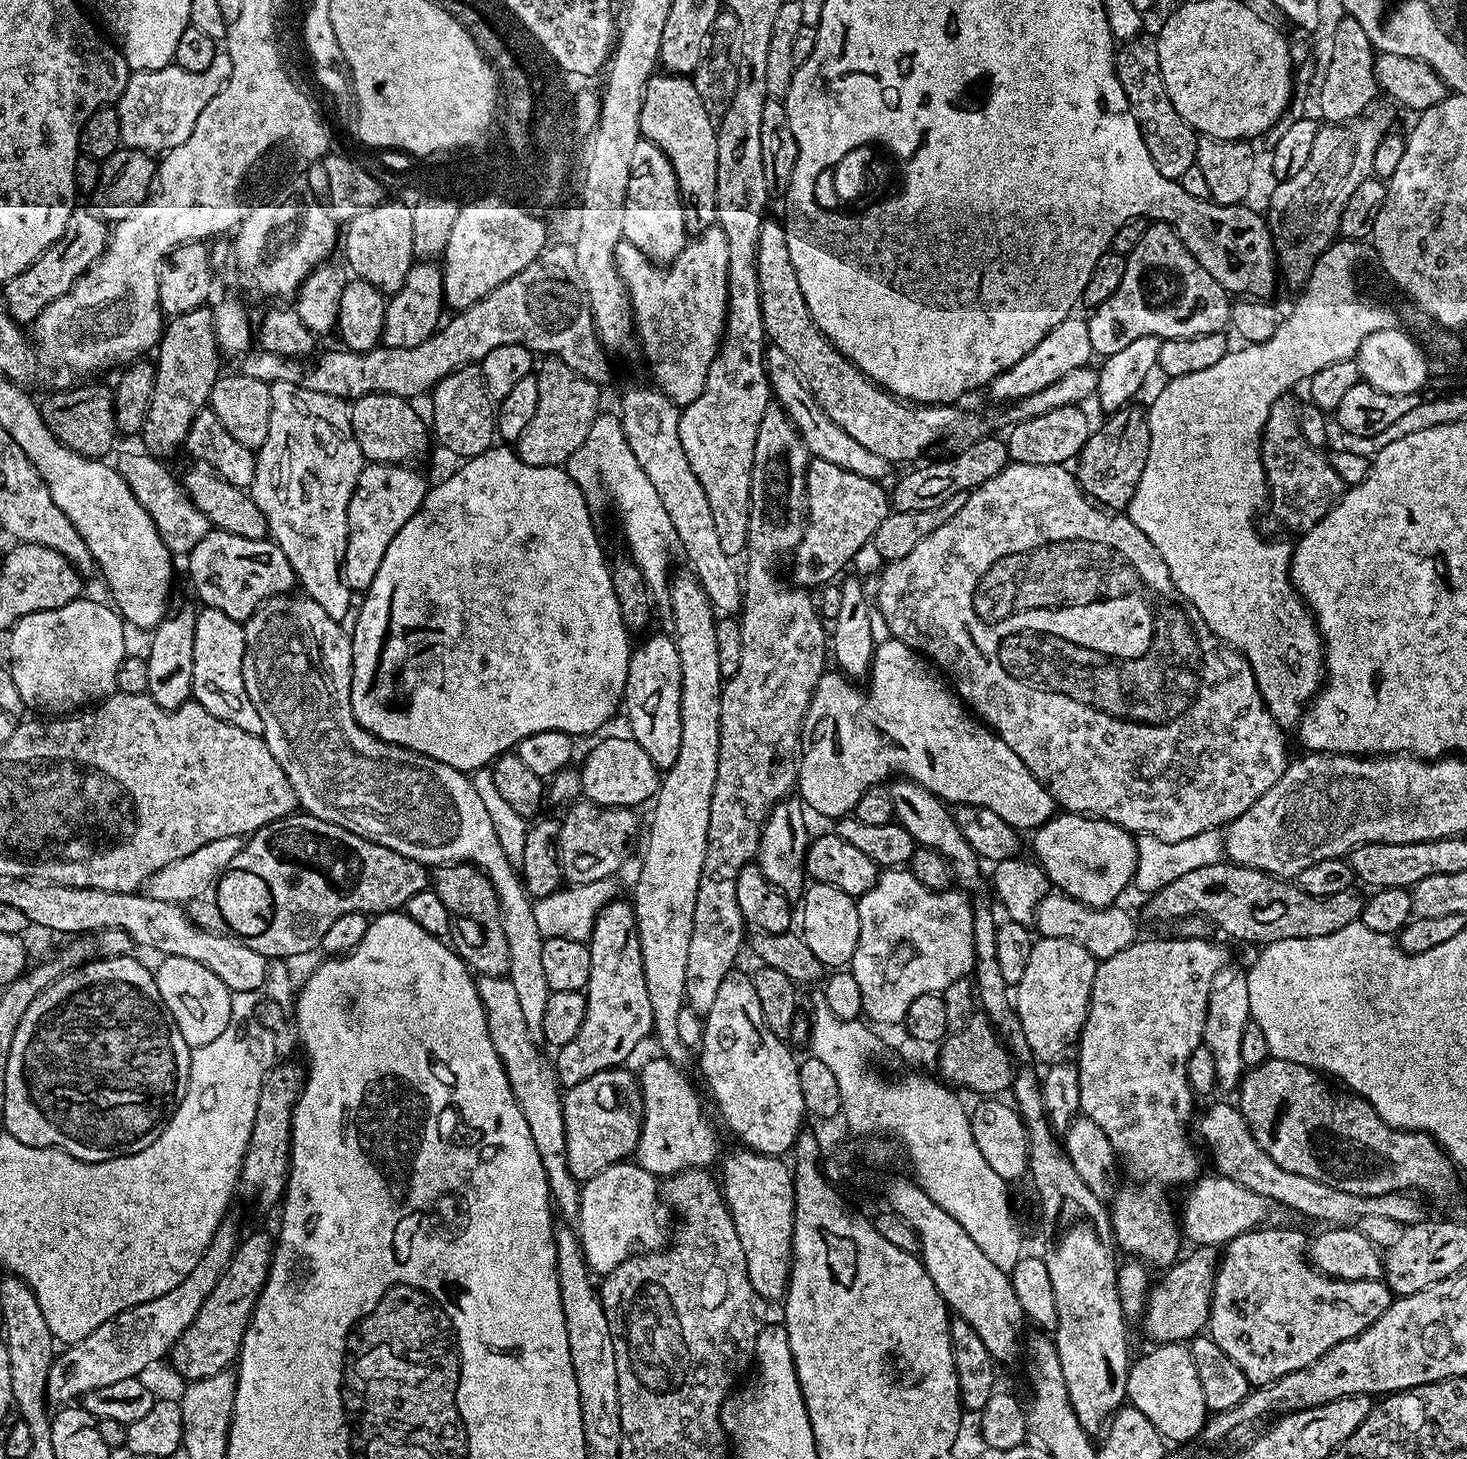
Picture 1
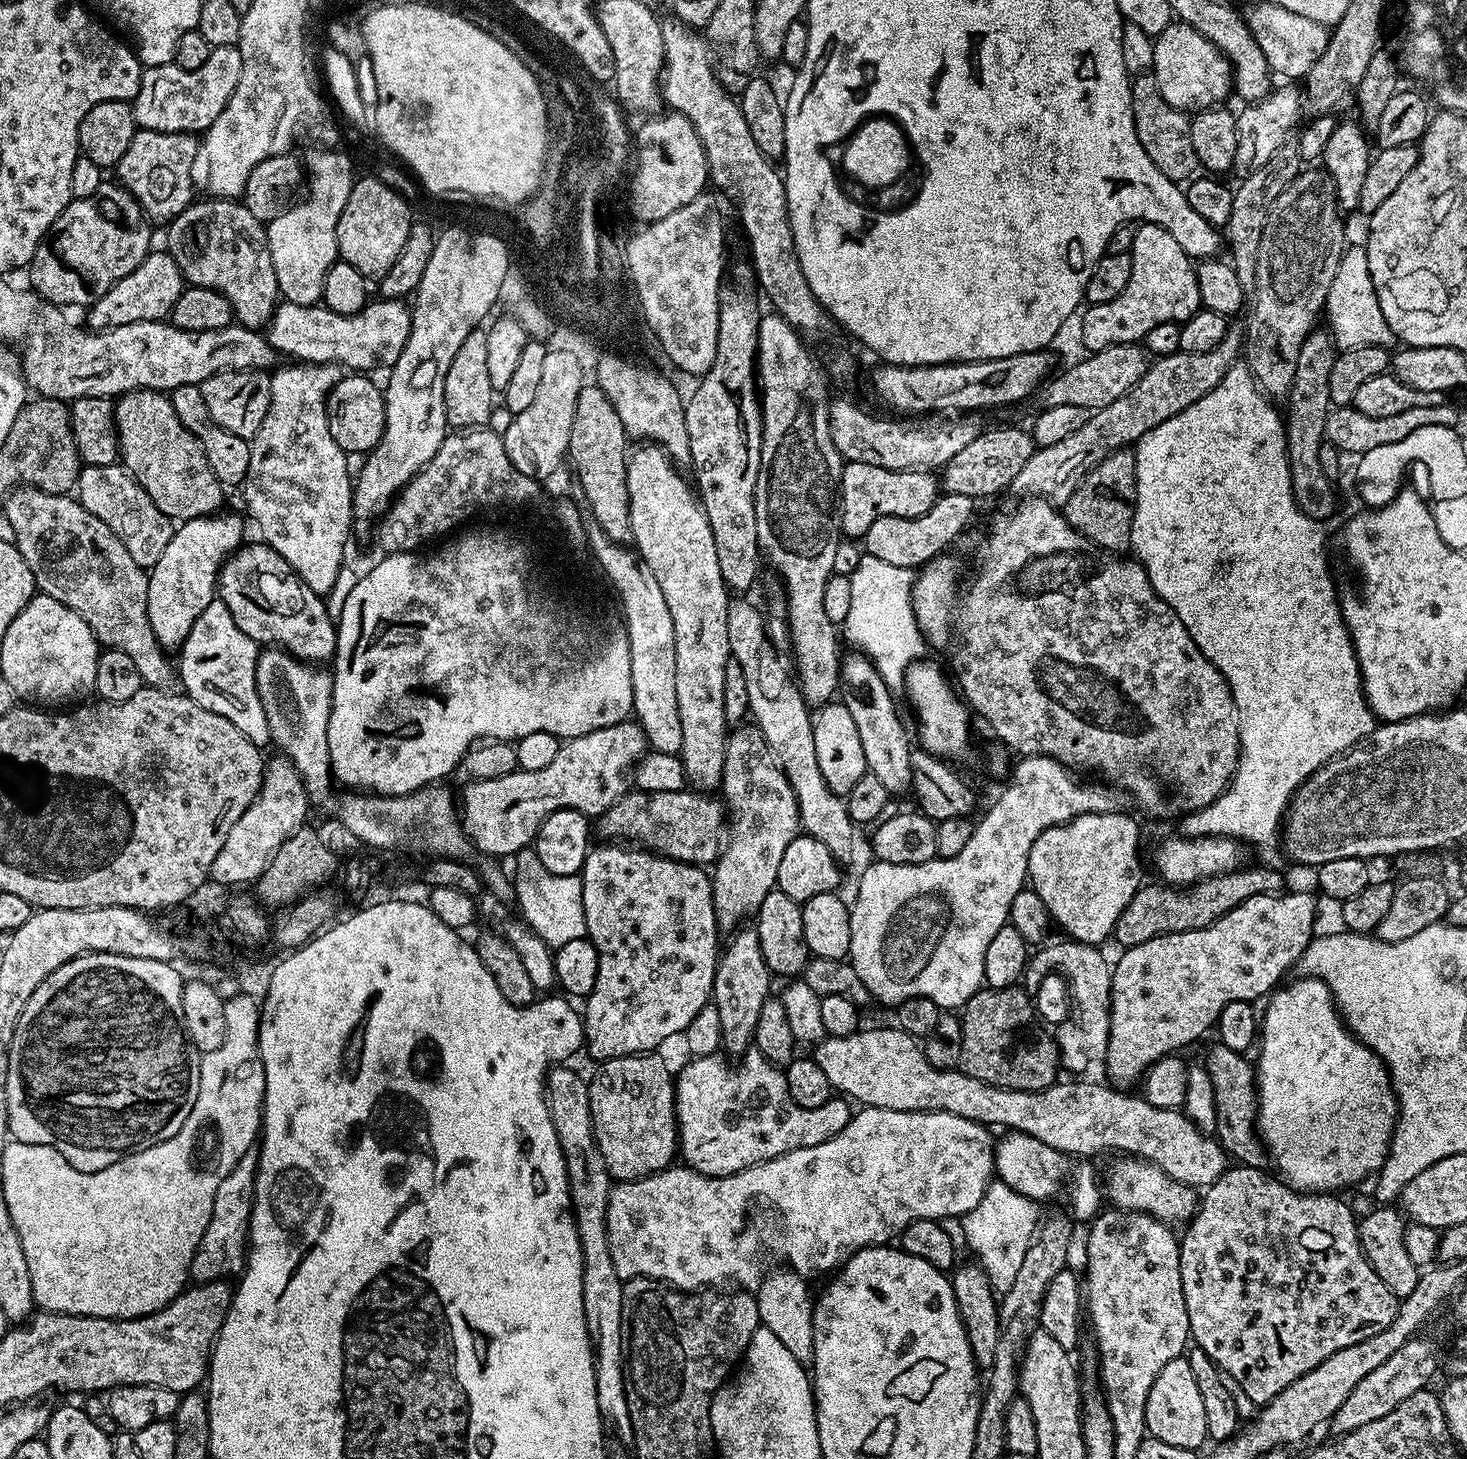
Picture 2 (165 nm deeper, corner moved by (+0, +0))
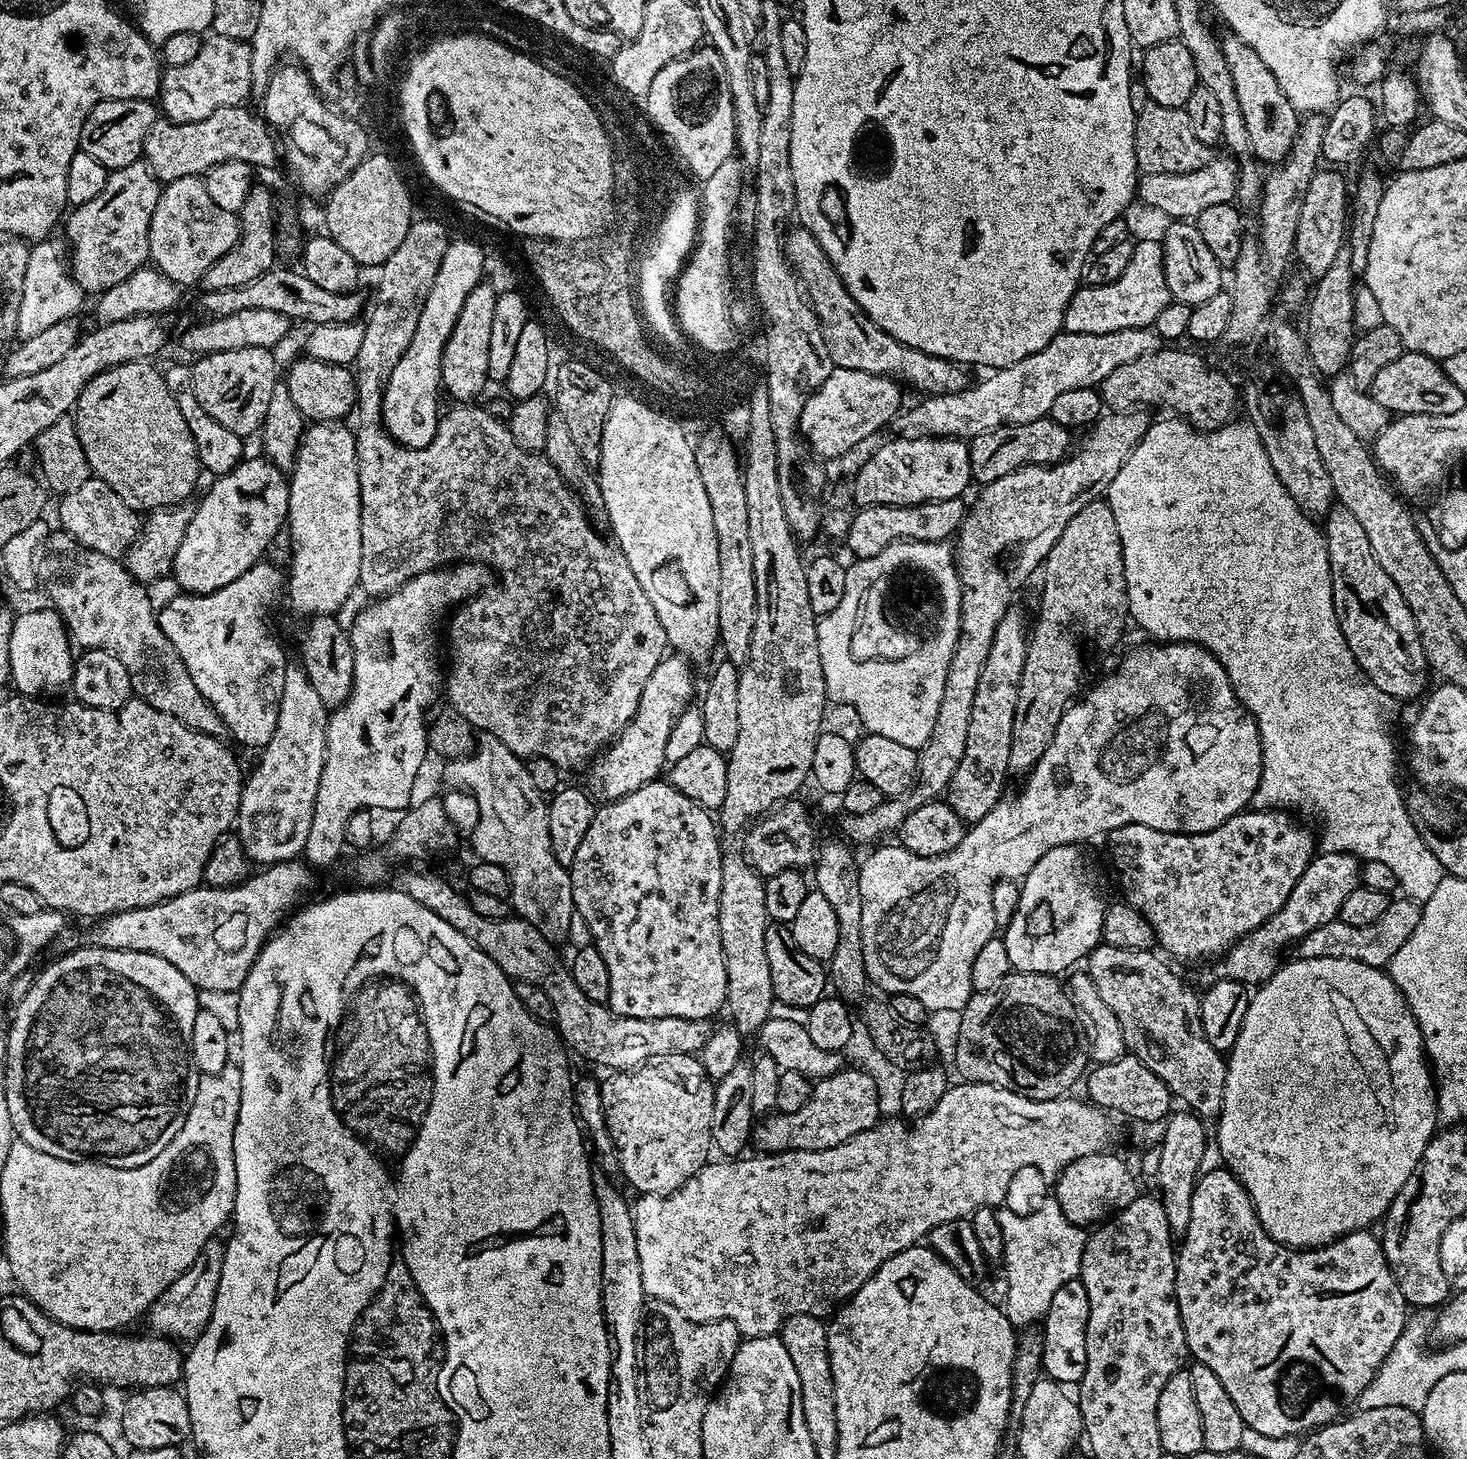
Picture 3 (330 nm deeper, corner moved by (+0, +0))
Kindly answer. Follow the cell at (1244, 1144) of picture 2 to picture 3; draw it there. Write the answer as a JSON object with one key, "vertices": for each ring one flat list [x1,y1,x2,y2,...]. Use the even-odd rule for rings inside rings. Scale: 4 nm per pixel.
{"vertices":[[1101,943,1086,957,1088,976,1098,986,1098,994,1102,994,1102,1002,1114,1010,1114,1018,1118,1018,1118,1026,1122,1026,1124,1047,1131,1055,1138,1057,1166,1086,1173,1097,1180,1100,1185,1109,1191,1110,1205,1121,1212,1122,1224,1109,1224,1087,1226,1086,1227,1059,1210,1042,1206,1042,1206,1034,1200,1021,1200,996,1192,993,1178,977,1172,973,1173,965,1167,959,1159,960,1155,951,1122,950,1118,946]]}

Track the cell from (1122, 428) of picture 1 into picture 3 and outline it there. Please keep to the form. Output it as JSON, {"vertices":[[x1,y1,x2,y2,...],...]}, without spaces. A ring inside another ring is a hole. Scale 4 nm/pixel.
{"vertices":[[1101,498,1091,500,1070,522,1066,522,1066,530,1062,530,1062,538,1054,542,1050,554,1044,559,1042,573,1044,572,1044,589,1040,592,1040,614,1036,618,1036,626,1032,626,1028,638,1028,653,1026,662,1022,670,1022,678,1018,686,1018,702,1014,706,1014,730,1012,731,1012,741,1010,742,1010,762,1008,771,1013,777,1027,777,1028,773,1035,768,1038,758,1046,754,1046,746,1054,742,1054,730,1058,730,1058,722,1062,722,1066,709,1072,707,1074,701,1081,695,1084,684,1084,655,1092,652,1097,648,1100,652,1108,652,1124,636,1124,627,1129,627,1130,617,1128,614,1128,595,1126,594,1126,566,1122,558,1122,538,1118,538,1118,522,1114,522,1114,510,1108,505,1107,499]]}

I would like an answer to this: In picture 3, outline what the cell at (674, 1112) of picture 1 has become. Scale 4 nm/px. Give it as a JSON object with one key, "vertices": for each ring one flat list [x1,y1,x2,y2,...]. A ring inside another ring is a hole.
{"vertices":[[845,1066,833,1076,822,1081,824,1088,824,1108,809,1106,793,1112,776,1112,763,1117,764,1120,752,1129,751,1143,757,1144,764,1154,773,1152,813,1152,826,1150,870,1130,881,1119,880,1088,868,1072]]}

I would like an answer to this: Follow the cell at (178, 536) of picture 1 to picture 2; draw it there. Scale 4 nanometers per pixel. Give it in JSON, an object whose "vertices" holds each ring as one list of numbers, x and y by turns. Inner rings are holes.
{"vertices":[[119,463,110,466,84,466,78,477,78,499,80,504,94,514,94,518,102,518,106,526,130,550,130,558,138,566,152,569,162,558,166,545,170,542,174,531,173,521,168,519,154,502,150,502,150,494,142,490,140,483,134,479,131,472]]}

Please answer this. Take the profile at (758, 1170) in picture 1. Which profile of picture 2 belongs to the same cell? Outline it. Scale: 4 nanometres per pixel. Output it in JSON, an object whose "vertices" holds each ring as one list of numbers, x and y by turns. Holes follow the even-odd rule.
{"vertices":[[776,1266,754,1292,762,1327,775,1334,782,1341,782,1346,786,1346,786,1350,790,1350,790,1354,794,1354,794,1358,798,1358,798,1362,805,1366,811,1365,814,1358,814,1292,808,1289,808,1284,805,1277,791,1268]]}

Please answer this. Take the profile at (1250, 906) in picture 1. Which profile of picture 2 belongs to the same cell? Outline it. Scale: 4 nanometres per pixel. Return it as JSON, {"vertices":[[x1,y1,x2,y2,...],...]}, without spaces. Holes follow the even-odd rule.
{"vertices":[[1241,866,1234,872,1223,872,1199,880,1191,886,1176,887,1163,882,1145,883,1136,891,1134,898,1130,898,1126,910,1118,914,1114,940,1120,943,1121,949,1133,948,1142,946,1142,942,1150,942,1150,938,1155,936,1205,928,1234,910,1234,906,1246,902,1246,898,1254,898,1258,894,1276,894,1285,887,1283,871,1267,866,1248,867]]}

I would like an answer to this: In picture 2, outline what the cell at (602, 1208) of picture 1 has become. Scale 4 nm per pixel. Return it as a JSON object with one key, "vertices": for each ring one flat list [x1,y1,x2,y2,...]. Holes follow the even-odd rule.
{"vertices":[[861,1107,859,1111,834,1138,818,1146,790,1150,772,1160,755,1164,729,1176,707,1176,687,1166,669,1166,655,1172,653,1176,644,1176,641,1180,619,1181,608,1196,606,1206,606,1234,610,1238,610,1258,614,1258,614,1270,618,1270,623,1281,637,1280,639,1276,645,1276,651,1280,658,1280,661,1284,679,1288,681,1292,708,1290,713,1286,735,1286,740,1290,755,1290,760,1287,760,1283,777,1262,805,1278,820,1276,823,1272,832,1274,858,1250,891,1245,900,1232,918,1218,944,1222,947,1221,947,1216,962,1218,970,1210,974,1210,974,1206,978,1206,985,1190,994,1179,996,1167,994,1136,988,1133,991,1131,985,1125,970,1118,958,1118,958,1114,949,1112,903,1112,865,1107]]}

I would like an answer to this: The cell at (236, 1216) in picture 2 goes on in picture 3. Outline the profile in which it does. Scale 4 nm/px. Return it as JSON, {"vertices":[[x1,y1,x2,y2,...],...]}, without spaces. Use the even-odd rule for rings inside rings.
{"vertices":[[213,1238,202,1246,202,1254,194,1258,194,1266,182,1274,182,1278,174,1278,146,1313,146,1321,153,1333,166,1336,173,1342,191,1342,198,1339,204,1327,210,1322,210,1314,214,1314,214,1298,218,1298,218,1286,222,1282,222,1262,224,1261,225,1241]]}

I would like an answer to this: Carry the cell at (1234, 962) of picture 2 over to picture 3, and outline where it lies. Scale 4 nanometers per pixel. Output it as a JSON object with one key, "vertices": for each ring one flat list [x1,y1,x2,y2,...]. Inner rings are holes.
{"vertices":[[1321,851,1313,855,1302,878,1298,878,1298,886,1290,890,1290,898,1286,898,1282,910,1219,957,1215,961,1215,975,1222,980,1236,980,1245,986,1259,986,1267,982,1282,967,1280,955,1284,948,1291,949,1297,940,1306,938,1310,930,1318,930,1318,926,1326,926,1326,922,1339,917,1342,901,1350,895,1350,890,1361,887,1361,867,1361,860,1348,852]]}

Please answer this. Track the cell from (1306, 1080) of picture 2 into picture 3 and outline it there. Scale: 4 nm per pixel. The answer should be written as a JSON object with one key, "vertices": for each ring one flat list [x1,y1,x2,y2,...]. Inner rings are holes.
{"vertices":[[1310,958,1309,960,1293,959,1292,964,1285,963,1267,982,1259,985,1251,993,1246,1010,1246,1018,1242,1022,1242,1030,1234,1042,1231,1052,1227,1053,1226,1059,1228,1069,1226,1070,1226,1086,1224,1087,1224,1109,1220,1111,1218,1119,1215,1121,1216,1136,1214,1132,1214,1144,1220,1147,1220,1156,1223,1167,1234,1173,1242,1182,1242,1186,1250,1194,1254,1210,1266,1230,1266,1234,1271,1240,1277,1240,1279,1244,1284,1244,1288,1248,1320,1248,1323,1244,1329,1244,1331,1240,1336,1240,1339,1236,1344,1236,1348,1232,1358,1232,1372,1226,1372,1223,1379,1221,1387,1212,1389,1206,1394,1202,1398,1190,1406,1186,1406,1178,1414,1174,1414,1166,1418,1166,1418,1158,1422,1158,1422,1150,1426,1150,1428,1143,1438,1131,1438,1109,1436,1107,1436,1090,1434,1087,1434,1073,1426,1059,1424,1050,1424,1039,1420,1033,1418,1022,1406,1002,1406,998,1398,990,1398,986,1388,977,1384,968,1366,966,1362,962,1354,962,1350,958]]}

